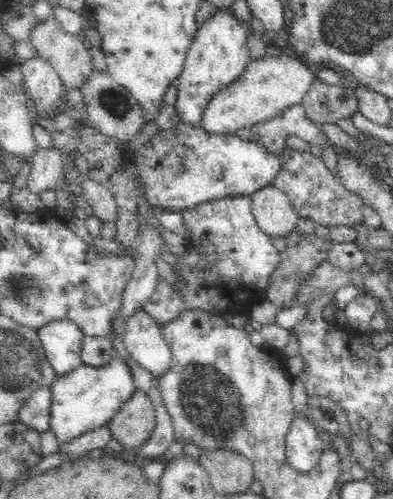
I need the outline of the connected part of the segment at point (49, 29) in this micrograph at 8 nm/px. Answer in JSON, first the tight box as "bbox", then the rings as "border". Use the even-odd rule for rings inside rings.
{"bbox":[28,16,96,90],"border":[[[53,16],[38,23],[28,44],[36,49],[38,57],[51,64],[61,78],[65,89],[82,90],[96,71],[89,49],[84,47],[82,38],[64,31]]]}

